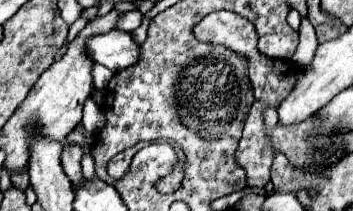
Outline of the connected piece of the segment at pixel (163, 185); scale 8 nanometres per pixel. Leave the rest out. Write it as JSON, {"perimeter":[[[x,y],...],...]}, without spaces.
{"perimeter":[[[177,149],[176,154],[178,156],[178,163],[174,167],[174,172],[172,174],[168,174],[168,176],[164,176],[164,178],[160,178],[158,180],[158,190],[160,192],[174,192],[174,190],[178,190],[180,188],[180,182],[182,182],[184,178],[184,152],[182,149]]]}

